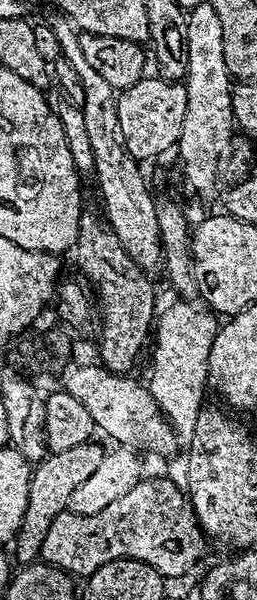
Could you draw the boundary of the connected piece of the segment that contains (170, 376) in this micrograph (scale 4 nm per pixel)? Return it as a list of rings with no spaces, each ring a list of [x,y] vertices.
[[[178,299],[170,304],[163,312],[159,312],[154,325],[154,355],[152,357],[152,369],[150,371],[150,379],[146,381],[147,389],[155,399],[157,406],[160,407],[166,420],[173,428],[174,438],[176,439],[176,455],[167,458],[168,465],[164,469],[164,475],[170,482],[175,483],[178,489],[183,491],[188,487],[189,476],[189,460],[187,452],[190,450],[192,438],[196,431],[196,419],[199,418],[199,413],[204,408],[204,391],[208,387],[209,377],[207,375],[208,355],[211,354],[212,343],[214,337],[220,328],[217,316],[207,308],[196,307],[192,303],[186,302],[186,299]]]

